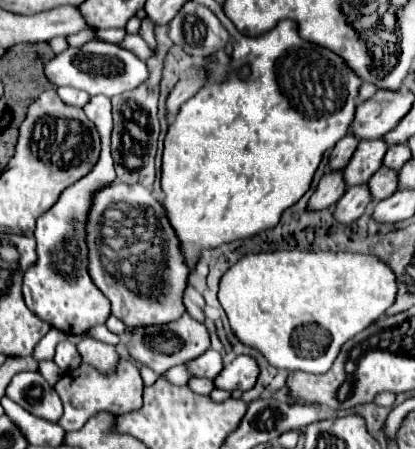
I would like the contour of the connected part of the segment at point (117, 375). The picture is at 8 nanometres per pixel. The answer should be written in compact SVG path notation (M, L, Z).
M123 357L119 359L117 369L113 373L101 373L93 365L81 363L77 369L69 371L57 381L55 391L59 393L65 407L65 413L59 419L59 425L65 431L81 429L83 423L87 423L91 417L95 417L101 411L107 411L113 415L125 415L141 409L143 405L143 381L139 375L139 367L135 361L123 359Z

